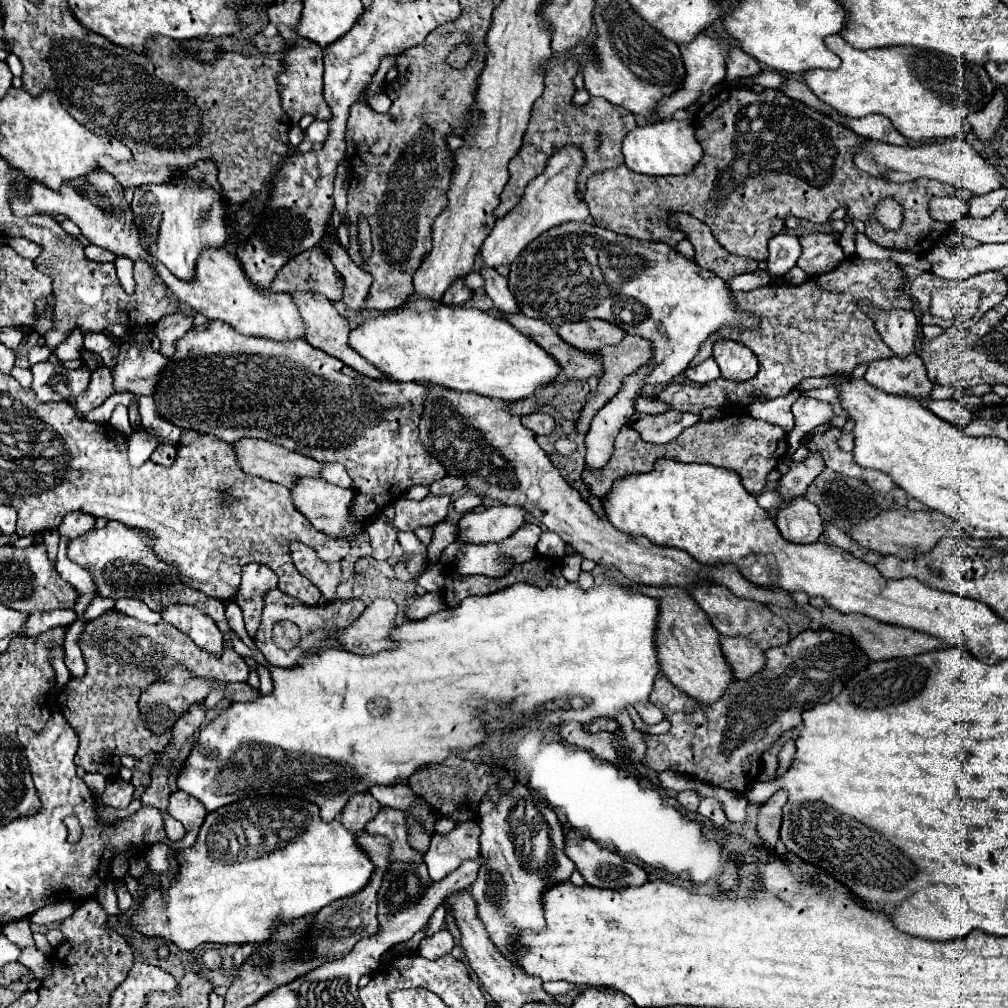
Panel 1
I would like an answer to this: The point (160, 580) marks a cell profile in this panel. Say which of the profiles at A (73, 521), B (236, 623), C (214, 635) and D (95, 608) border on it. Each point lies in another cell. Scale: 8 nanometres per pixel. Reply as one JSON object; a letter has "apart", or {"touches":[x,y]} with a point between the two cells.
{"A":{"touches":[83,533]},"B":{"touches":[225,617]},"C":{"touches":[198,609]},"D":{"touches":[106,597]}}

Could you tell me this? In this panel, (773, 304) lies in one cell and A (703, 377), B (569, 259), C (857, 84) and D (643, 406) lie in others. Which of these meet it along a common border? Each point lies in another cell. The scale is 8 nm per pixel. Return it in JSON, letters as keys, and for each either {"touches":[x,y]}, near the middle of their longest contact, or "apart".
{"A":{"touches":[706,383]},"B":{"touches":[731,326]},"C":"apart","D":{"touches":[663,402]}}

